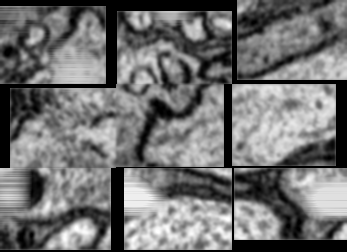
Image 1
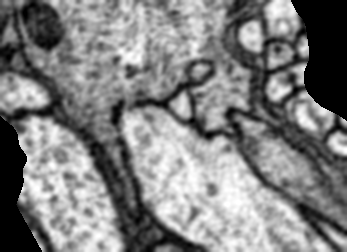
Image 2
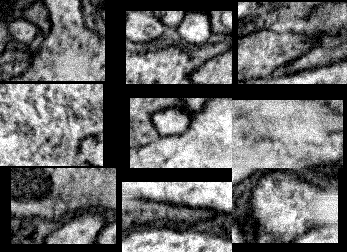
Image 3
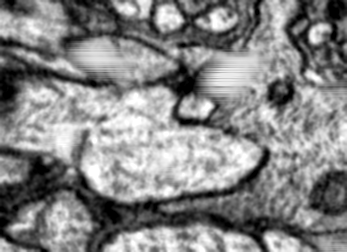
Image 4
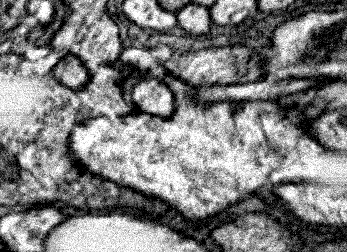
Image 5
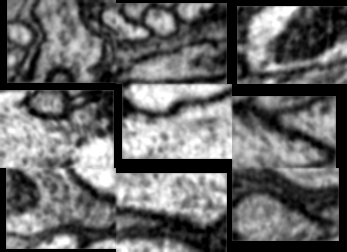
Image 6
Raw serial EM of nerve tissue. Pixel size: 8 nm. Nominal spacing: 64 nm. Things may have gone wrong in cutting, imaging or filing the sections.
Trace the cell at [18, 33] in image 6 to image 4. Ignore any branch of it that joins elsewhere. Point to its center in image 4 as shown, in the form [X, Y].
[317, 35]

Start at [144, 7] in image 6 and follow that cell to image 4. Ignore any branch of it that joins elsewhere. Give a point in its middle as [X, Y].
[192, 2]

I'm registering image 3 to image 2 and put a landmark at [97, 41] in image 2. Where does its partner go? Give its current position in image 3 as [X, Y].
[49, 148]

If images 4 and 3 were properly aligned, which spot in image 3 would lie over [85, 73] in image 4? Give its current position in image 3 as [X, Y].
[267, 75]

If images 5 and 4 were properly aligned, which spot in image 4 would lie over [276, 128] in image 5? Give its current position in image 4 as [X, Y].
[67, 110]

